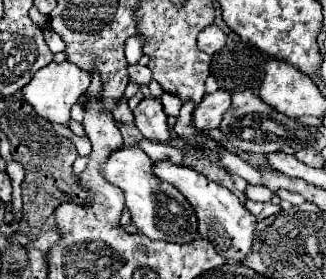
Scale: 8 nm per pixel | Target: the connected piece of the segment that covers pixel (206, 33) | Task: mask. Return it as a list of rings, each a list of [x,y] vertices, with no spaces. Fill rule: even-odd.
[[[209,25],[209,27],[205,27],[205,29],[199,33],[197,45],[199,45],[199,49],[201,49],[203,53],[213,55],[213,53],[217,53],[217,51],[225,45],[225,33],[223,33],[217,25]]]

